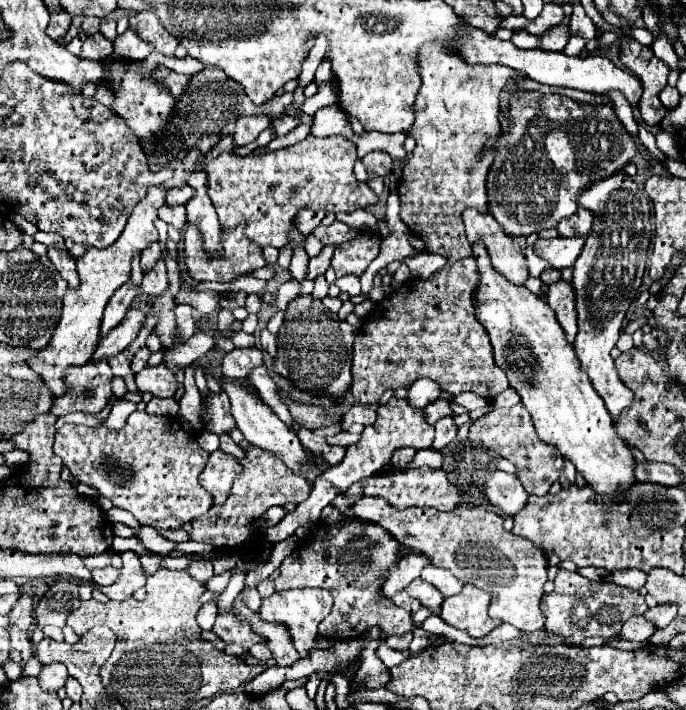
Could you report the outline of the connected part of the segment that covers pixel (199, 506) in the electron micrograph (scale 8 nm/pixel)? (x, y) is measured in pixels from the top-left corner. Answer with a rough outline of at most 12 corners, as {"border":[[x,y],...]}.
{"border":[[174,417],[64,425],[74,479],[156,531],[212,507],[210,453]]}

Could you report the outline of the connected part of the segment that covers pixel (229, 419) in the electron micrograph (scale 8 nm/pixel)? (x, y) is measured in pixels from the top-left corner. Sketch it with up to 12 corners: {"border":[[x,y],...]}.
{"border":[[222,391],[202,393],[206,429],[230,435],[234,417]]}

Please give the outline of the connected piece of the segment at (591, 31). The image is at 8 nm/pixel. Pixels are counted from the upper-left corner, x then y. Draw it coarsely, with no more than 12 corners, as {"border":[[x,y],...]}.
{"border":[[580,1],[568,23],[570,35],[596,39],[596,25],[584,13]]}

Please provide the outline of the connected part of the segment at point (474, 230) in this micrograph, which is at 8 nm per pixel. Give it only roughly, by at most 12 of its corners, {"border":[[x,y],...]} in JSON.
{"border":[[466,209],[470,243],[484,241],[494,269],[510,283],[530,275],[520,243],[488,213]]}

